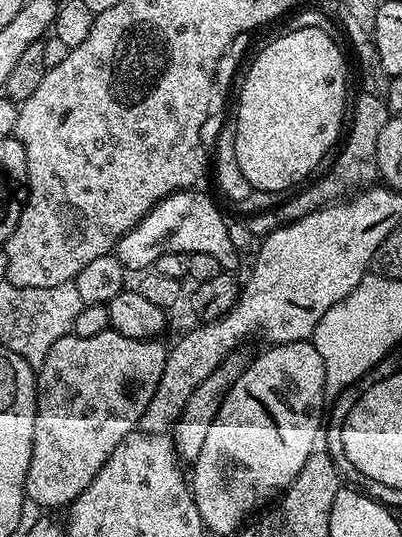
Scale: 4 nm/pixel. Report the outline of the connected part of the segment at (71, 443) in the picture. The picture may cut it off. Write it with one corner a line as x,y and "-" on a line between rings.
110,327
105,333
89,337
66,336
50,347
50,355
46,355
36,375
34,443
24,484
24,496
31,504
33,501
44,509
60,510
71,505
98,475
114,447
139,426
150,399
154,399
158,379
162,379
162,367
166,367
168,349
162,342
130,339

